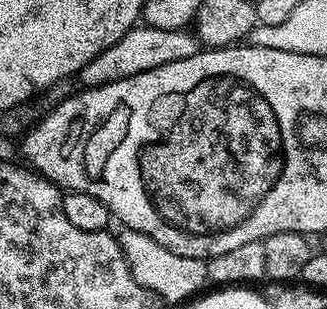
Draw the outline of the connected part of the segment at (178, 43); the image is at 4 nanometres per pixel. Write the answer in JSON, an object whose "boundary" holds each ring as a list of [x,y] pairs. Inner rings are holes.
{"boundary":[[[138,25],[84,67],[79,76],[80,86],[102,87],[123,77],[135,77],[135,73],[147,73],[147,69],[159,69],[159,65],[171,65],[171,61],[183,61],[183,57],[191,57],[198,50],[197,37],[192,30],[168,31]]]}

